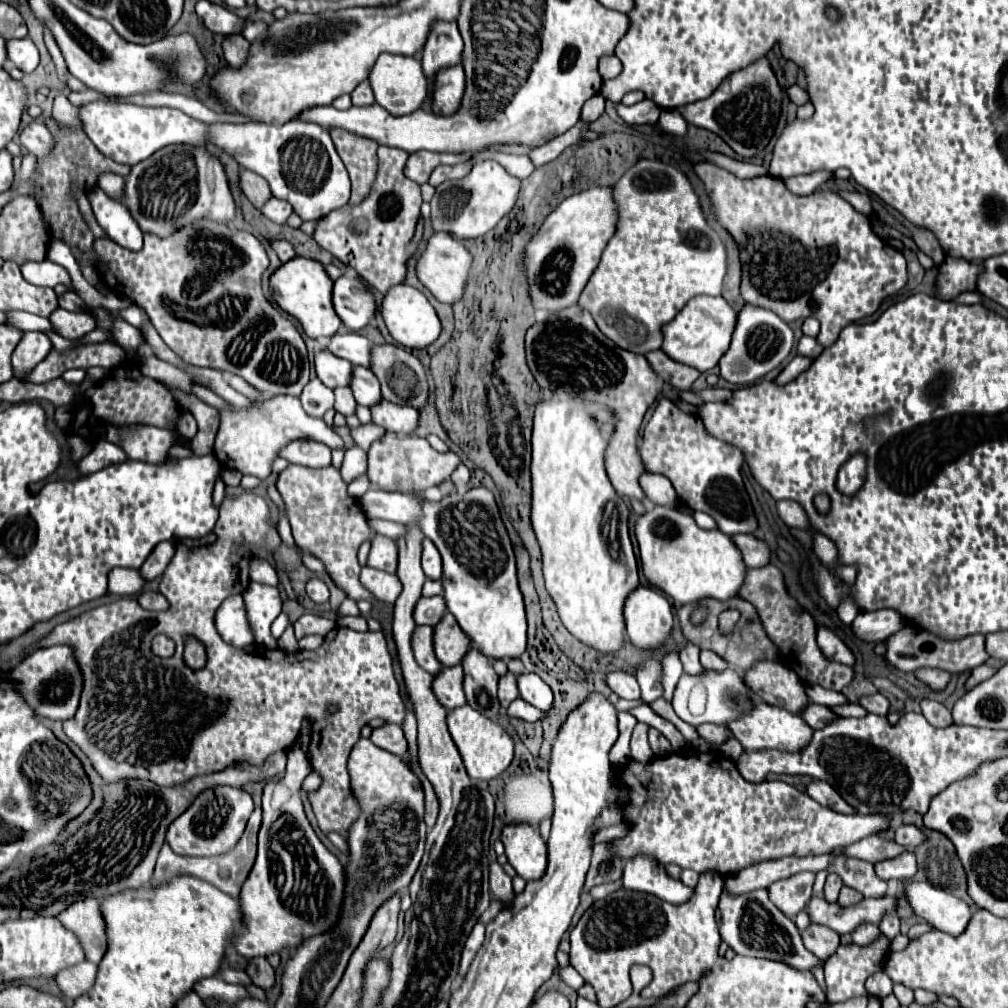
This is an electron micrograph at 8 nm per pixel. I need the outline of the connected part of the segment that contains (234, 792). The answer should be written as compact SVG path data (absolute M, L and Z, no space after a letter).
M216 786L216 788L204 790L194 800L194 804L170 824L166 832L166 842L180 856L226 854L226 850L232 850L238 844L238 838L242 838L246 822L252 812L254 812L254 802L250 794L246 794L240 788Z

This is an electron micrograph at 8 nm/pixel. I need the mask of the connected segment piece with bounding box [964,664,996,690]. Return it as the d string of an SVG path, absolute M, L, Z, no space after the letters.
M982 664L982 666L978 666L978 668L974 668L972 670L972 674L970 674L970 678L966 680L966 690L972 690L976 684L980 684L980 682L984 682L984 680L988 680L990 676L994 676L994 668L990 668L988 664Z

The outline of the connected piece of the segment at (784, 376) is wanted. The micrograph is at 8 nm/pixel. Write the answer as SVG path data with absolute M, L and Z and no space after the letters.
M796 356L780 374L778 374L778 378L774 380L774 384L786 384L786 382L790 382L790 380L794 380L802 370L806 370L808 366L812 364L812 360L808 360L808 358L800 358L800 356Z

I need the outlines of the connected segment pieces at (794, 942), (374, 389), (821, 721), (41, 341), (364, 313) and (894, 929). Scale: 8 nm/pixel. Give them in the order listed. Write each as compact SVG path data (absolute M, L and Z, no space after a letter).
M768 888L752 890L746 894L738 894L738 896L726 894L726 890L724 890L720 896L720 914L722 914L722 924L720 924L722 940L730 948L734 948L736 954L778 960L796 970L812 970L812 968L824 966L824 960L816 958L814 954L810 954L810 950L806 950L796 924L790 918L786 918L770 902Z
M356 366L350 388L352 388L356 402L366 408L372 408L372 406L376 406L376 402L382 400L380 382L378 382L378 378L374 378L374 372L370 368Z
M810 704L810 706L804 710L802 718L804 718L804 720L806 720L814 730L820 730L822 726L828 726L830 722L838 720L840 716L838 716L836 712L832 712L832 708L828 708L828 706Z
M26 332L12 354L14 374L18 376L18 374L32 370L38 362L42 362L50 354L50 350L52 350L52 342L46 334Z
M340 276L334 282L332 302L344 326L354 332L366 328L368 322L376 316L374 294L360 278Z
M886 914L878 926L882 930L882 934L888 938L888 940L894 940L898 934L900 934L900 922L898 922L898 916L896 914Z

